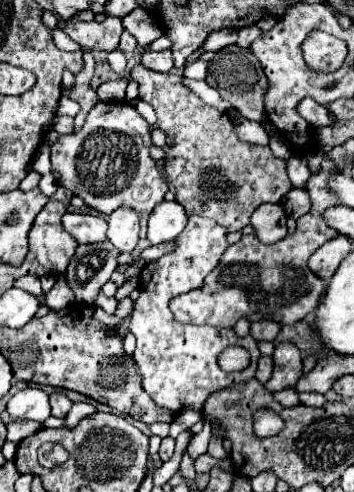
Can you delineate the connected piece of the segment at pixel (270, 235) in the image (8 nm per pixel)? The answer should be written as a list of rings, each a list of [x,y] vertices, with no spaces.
[[[263,203],[251,215],[251,227],[261,243],[277,243],[287,235],[285,211],[279,203]]]

